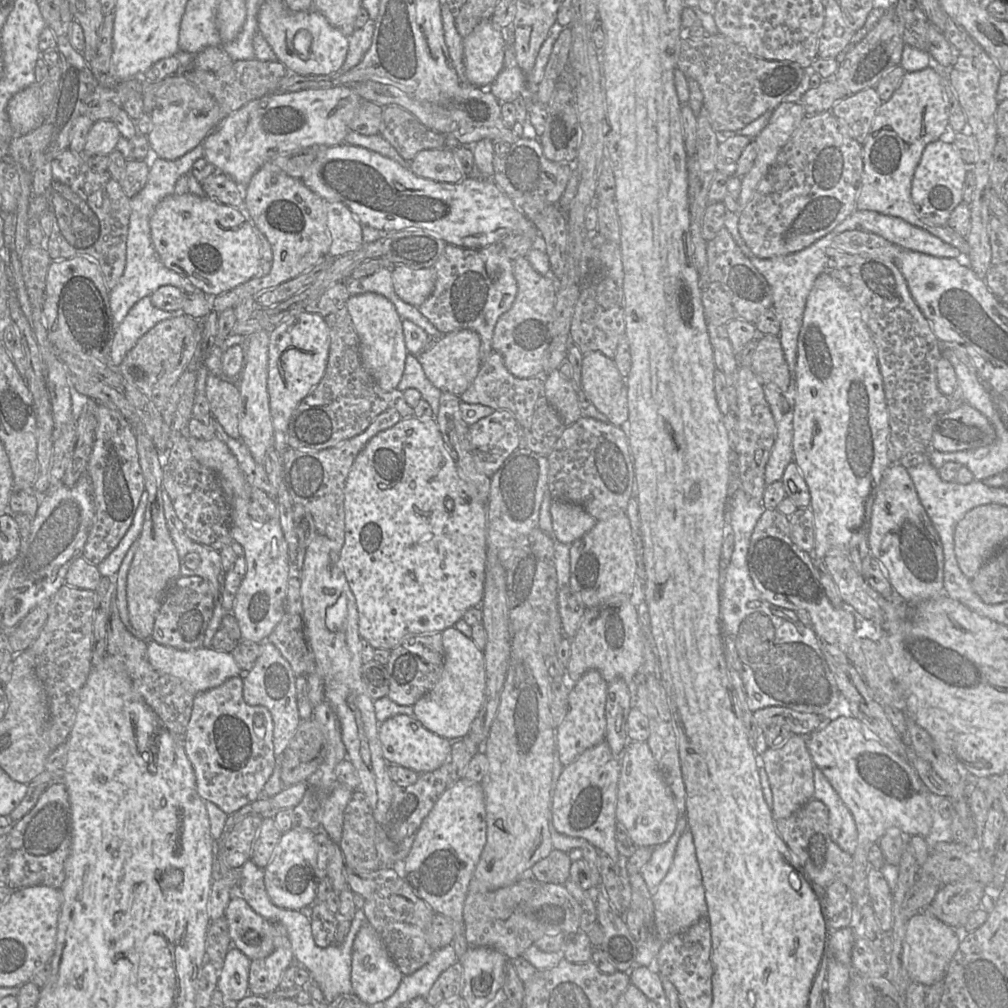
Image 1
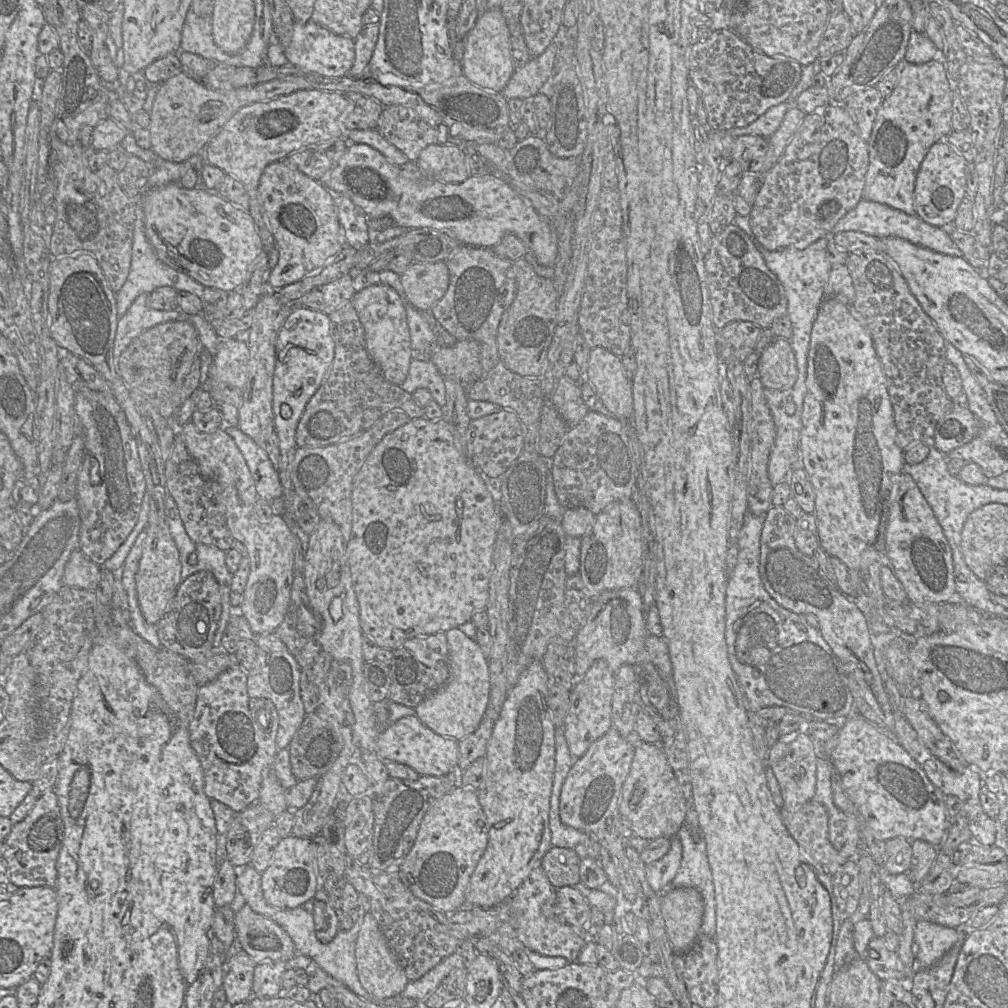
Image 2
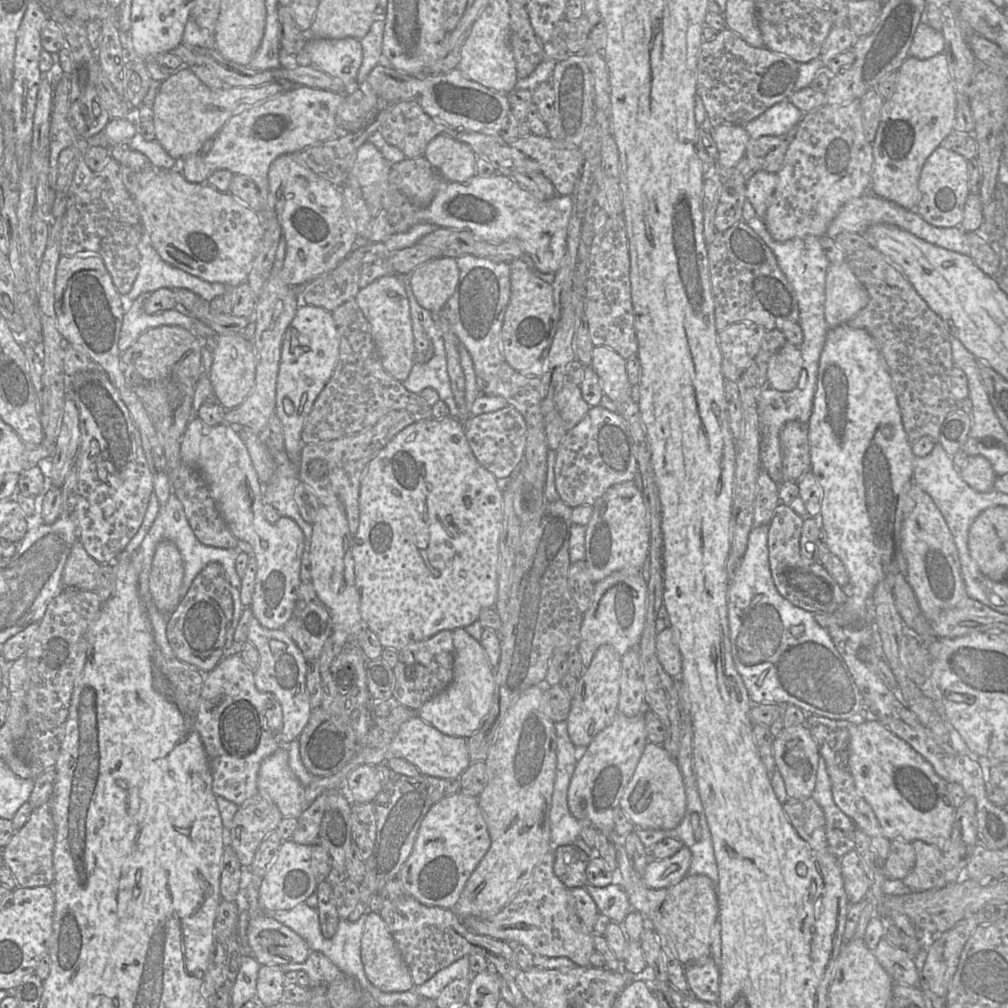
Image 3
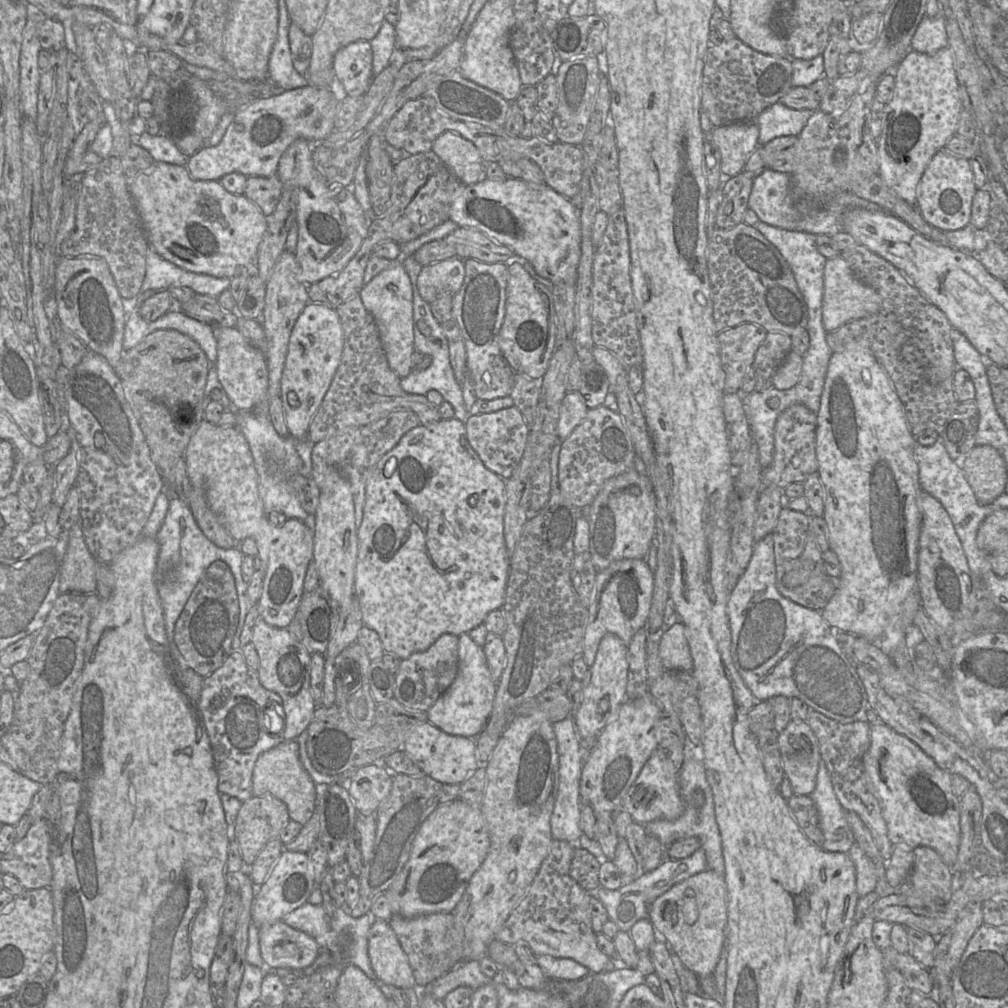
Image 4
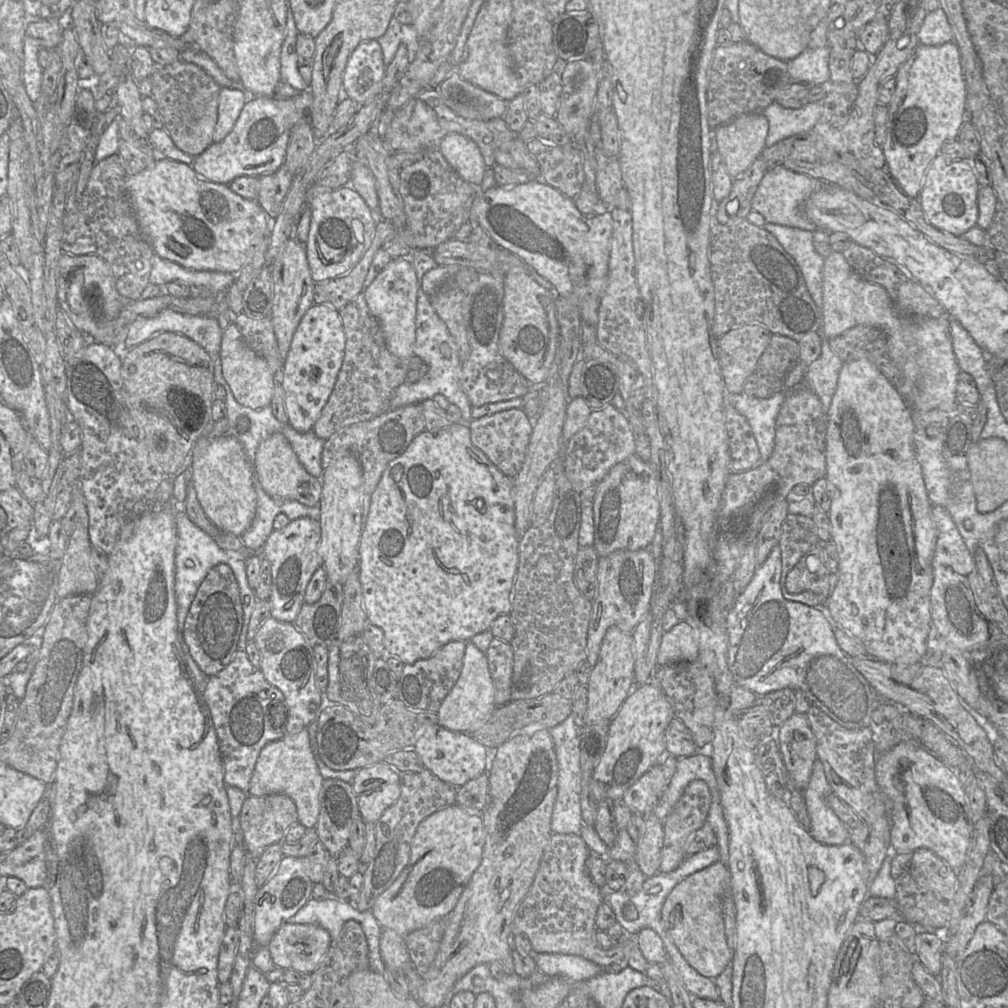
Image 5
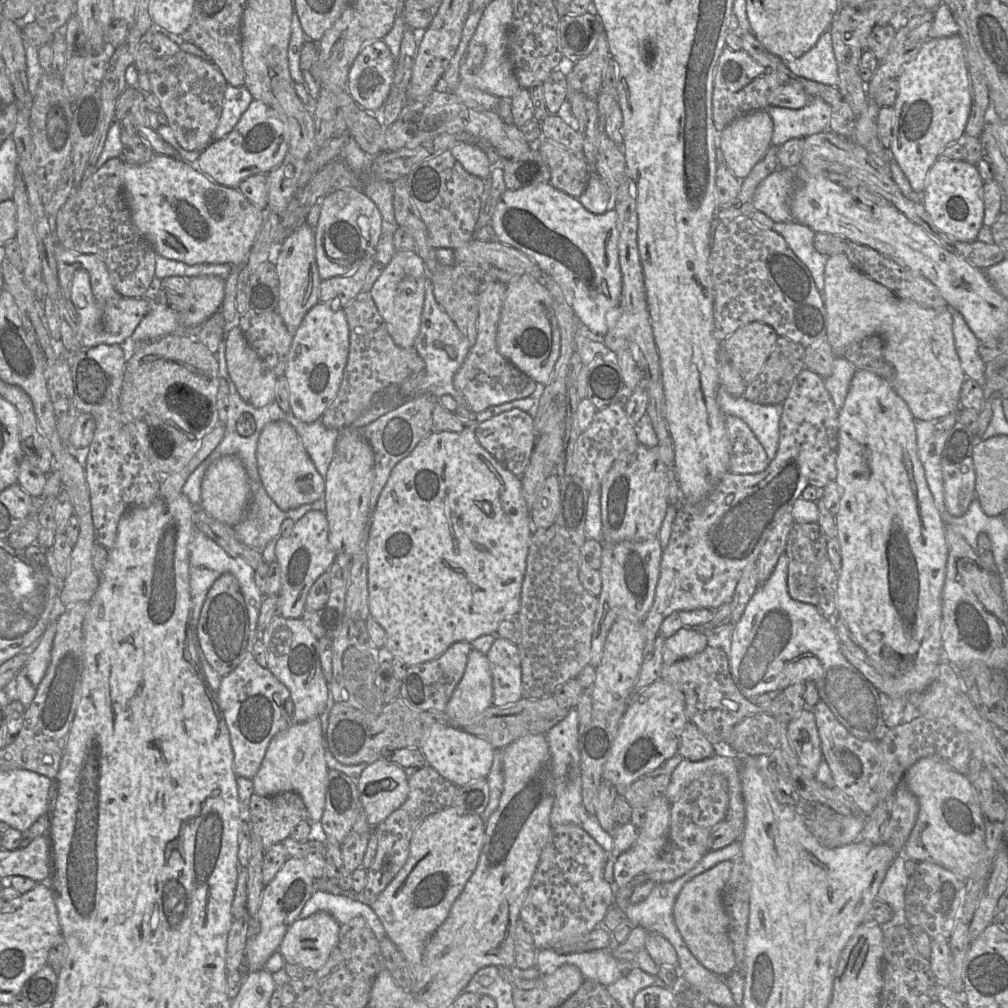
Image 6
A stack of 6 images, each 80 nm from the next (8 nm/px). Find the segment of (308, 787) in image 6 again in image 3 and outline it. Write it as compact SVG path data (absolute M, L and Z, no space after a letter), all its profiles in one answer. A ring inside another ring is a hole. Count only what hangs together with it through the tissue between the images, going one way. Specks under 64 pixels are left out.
M281 746L261 762L258 795L268 797L283 817L298 819L309 805L305 801L305 787L292 772L288 761L288 750Z

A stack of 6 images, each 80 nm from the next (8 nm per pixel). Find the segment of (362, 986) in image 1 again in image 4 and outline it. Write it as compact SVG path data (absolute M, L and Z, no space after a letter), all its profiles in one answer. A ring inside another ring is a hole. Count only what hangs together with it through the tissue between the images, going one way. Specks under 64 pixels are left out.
M374 920L367 947L371 967L379 980L402 990L416 987L409 960L387 921Z

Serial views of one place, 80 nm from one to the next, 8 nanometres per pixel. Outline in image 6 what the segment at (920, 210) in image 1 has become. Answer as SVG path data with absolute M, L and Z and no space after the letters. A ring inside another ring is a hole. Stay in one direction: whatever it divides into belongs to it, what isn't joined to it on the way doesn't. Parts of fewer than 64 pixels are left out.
M939 157L927 174L921 203L937 229L954 240L973 242L984 225L984 183L975 165Z

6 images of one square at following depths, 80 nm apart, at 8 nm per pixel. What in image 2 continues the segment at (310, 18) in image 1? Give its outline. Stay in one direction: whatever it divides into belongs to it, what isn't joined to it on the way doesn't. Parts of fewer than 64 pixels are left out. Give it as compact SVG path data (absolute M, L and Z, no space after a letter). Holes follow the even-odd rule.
M312 21L294 22L291 38L282 48L290 65L326 77L347 76L355 59L354 39L334 34Z

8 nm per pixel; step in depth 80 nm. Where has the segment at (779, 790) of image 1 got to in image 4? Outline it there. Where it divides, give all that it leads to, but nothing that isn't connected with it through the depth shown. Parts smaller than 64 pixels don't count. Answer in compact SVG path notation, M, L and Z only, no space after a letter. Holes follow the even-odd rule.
M791 720L777 741L784 775L789 779L793 794L809 796L816 786L821 758L811 727L805 720Z

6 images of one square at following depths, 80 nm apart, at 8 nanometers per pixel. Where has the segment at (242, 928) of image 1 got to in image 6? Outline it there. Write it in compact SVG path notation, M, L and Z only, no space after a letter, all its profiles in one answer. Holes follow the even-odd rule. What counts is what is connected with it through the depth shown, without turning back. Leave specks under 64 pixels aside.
M320 911L305 919L297 919L287 930L278 951L285 963L299 965L305 970L319 970L328 960L338 942L341 925L327 912Z

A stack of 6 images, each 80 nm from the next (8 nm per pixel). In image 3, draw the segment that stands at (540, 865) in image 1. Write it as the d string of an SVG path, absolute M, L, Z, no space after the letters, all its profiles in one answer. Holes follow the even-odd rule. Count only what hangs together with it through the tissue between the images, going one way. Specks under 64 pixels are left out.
M575 844L559 846L554 852L553 871L565 887L586 887L586 867L590 860L588 855Z

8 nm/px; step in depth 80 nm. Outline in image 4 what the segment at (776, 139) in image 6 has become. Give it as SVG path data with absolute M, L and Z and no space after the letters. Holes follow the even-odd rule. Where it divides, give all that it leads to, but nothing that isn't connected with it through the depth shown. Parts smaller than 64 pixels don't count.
M780 101L772 104L754 119L759 128L759 147L777 137L798 136L812 114L812 110L792 109Z

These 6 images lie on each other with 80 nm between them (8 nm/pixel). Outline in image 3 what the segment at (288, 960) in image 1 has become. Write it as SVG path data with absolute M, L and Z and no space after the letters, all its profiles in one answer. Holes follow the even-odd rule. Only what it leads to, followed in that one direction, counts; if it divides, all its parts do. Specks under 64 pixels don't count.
M261 965L256 981L256 1000L260 1006L271 1006L283 1000L284 972L281 965Z

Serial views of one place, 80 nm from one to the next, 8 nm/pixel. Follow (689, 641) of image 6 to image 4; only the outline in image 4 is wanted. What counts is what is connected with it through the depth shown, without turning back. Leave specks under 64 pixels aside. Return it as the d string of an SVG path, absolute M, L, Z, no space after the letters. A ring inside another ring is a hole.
M681 622L664 632L659 644L659 658L663 667L669 671L691 671L693 659Z

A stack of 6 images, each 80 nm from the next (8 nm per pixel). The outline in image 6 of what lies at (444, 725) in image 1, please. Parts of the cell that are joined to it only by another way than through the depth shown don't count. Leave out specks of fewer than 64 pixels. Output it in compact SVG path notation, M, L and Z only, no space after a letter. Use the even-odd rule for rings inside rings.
M471 649L464 674L453 691L444 711L451 725L472 725L492 706L493 680L485 654Z

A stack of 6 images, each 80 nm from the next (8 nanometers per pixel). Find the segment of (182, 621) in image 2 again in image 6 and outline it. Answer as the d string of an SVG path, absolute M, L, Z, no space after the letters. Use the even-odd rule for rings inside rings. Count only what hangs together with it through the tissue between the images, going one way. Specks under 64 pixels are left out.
M221 574L209 589L197 623L197 639L211 668L224 677L232 672L247 651L249 617L236 577Z

